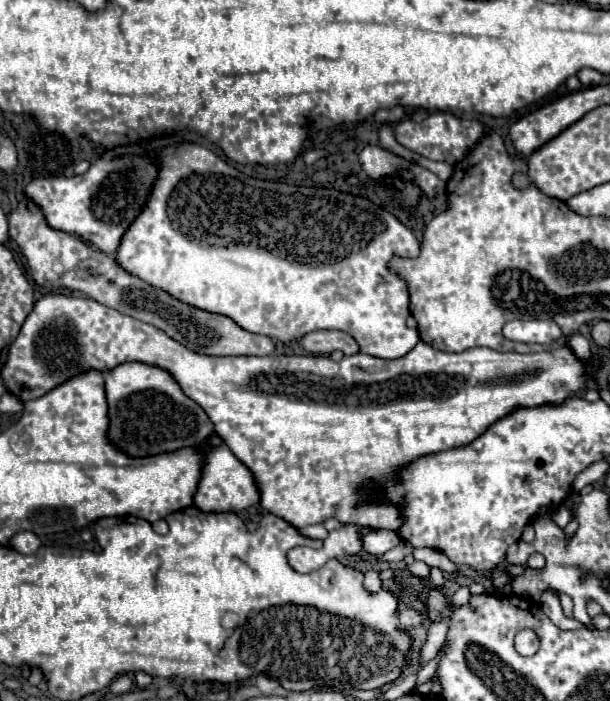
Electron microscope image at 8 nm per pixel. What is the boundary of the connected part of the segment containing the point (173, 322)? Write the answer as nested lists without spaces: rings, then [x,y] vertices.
[[[34,201],[20,203],[8,215],[8,223],[10,223],[10,237],[18,243],[22,255],[28,261],[32,279],[38,285],[56,283],[60,287],[80,291],[82,295],[88,295],[106,307],[112,307],[124,315],[136,317],[144,323],[162,329],[168,337],[176,339],[190,351],[202,355],[272,355],[274,353],[274,341],[270,337],[248,333],[224,315],[206,313],[202,309],[180,303],[168,293],[144,283],[136,275],[122,269],[110,255],[88,247],[76,235],[52,229],[46,223],[44,211]]]

